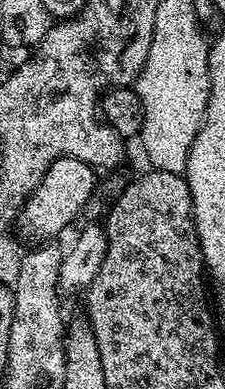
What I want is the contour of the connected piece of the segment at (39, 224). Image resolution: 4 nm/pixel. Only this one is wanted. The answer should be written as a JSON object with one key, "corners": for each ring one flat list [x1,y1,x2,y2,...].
{"corners":[[72,156,57,158,57,162,53,162,53,166,47,168,47,173,23,203,23,208,18,214,17,228,23,231,22,239,47,242,57,238,53,236,61,235,74,220,80,219,85,202,89,202,96,187,97,172,91,165]]}

